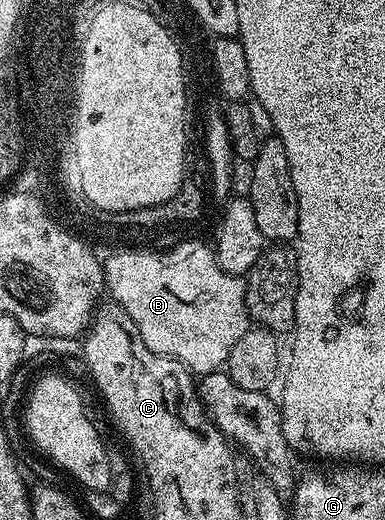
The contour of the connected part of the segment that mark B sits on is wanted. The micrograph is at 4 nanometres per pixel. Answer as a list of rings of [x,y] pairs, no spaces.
[[[188,241],[186,246],[182,247],[182,251],[178,251],[178,255],[167,255],[164,249],[157,249],[157,251],[114,251],[107,259],[104,259],[102,273],[104,287],[108,295],[110,291],[109,298],[122,306],[124,313],[128,313],[128,317],[132,317],[138,330],[138,336],[142,338],[144,345],[148,345],[148,349],[152,349],[152,353],[167,355],[170,359],[178,360],[179,363],[185,365],[187,371],[195,376],[209,375],[212,371],[225,368],[228,353],[232,353],[232,345],[236,345],[236,341],[240,341],[240,337],[244,337],[244,333],[251,330],[252,320],[246,308],[245,278],[241,275],[227,275],[225,271],[222,271],[213,250],[204,243]]]

